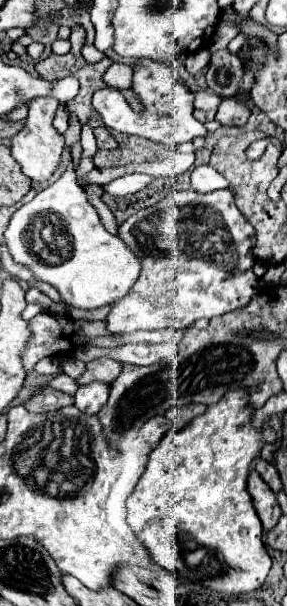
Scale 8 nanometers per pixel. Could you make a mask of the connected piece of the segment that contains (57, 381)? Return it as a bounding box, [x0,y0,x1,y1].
[38,373,77,396]

